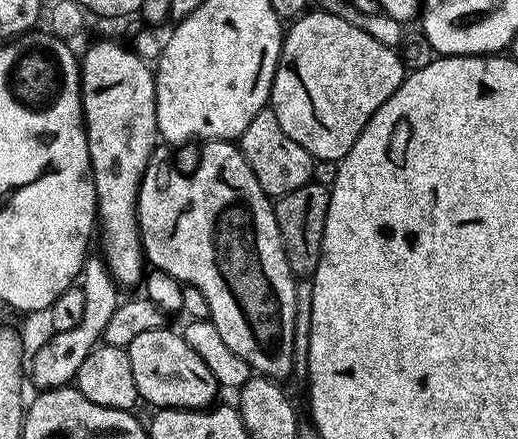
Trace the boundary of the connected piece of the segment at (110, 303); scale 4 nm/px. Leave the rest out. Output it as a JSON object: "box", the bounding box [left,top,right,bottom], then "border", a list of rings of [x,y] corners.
{"box":[30,259,118,390],"border":[[[85,259],[82,269],[82,280],[85,280],[83,289],[86,294],[86,310],[82,310],[82,322],[78,322],[74,330],[52,332],[49,340],[33,356],[31,353],[30,380],[37,384],[37,389],[49,390],[71,385],[78,374],[78,366],[82,366],[82,362],[86,362],[86,354],[90,354],[101,343],[110,318],[114,318],[114,310],[118,307],[117,285],[105,265],[99,259],[92,259]]]}

